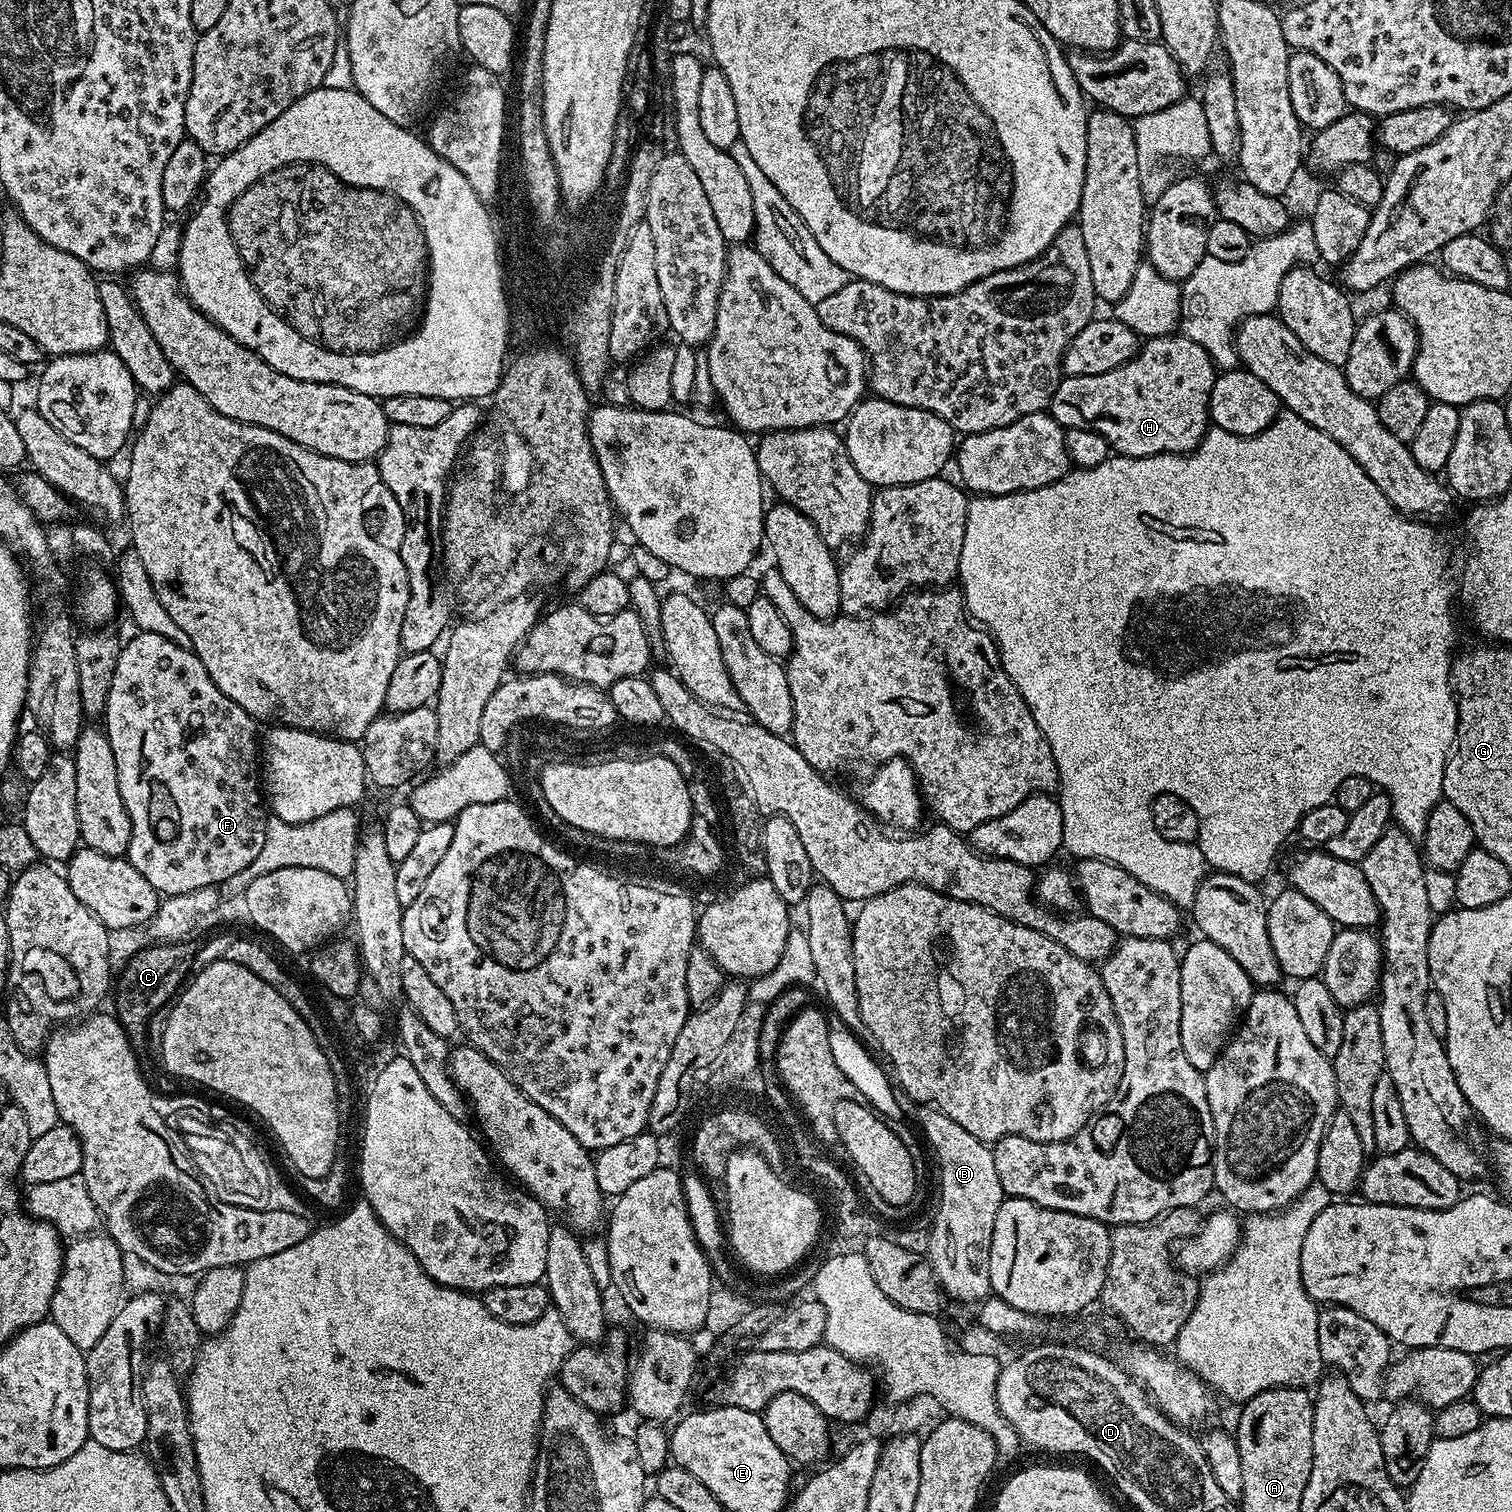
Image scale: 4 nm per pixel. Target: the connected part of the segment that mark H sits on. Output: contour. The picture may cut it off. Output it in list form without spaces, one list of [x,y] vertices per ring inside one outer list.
[[[1182,334],[1154,336],[1143,341],[1136,356],[1124,365],[1090,377],[1065,375],[1054,390],[1050,414],[1060,427],[1094,430],[1106,438],[1109,449],[1121,456],[1160,456],[1163,452],[1195,452],[1210,427],[1208,407],[1218,369],[1210,354]]]

